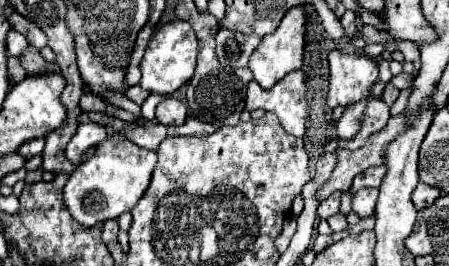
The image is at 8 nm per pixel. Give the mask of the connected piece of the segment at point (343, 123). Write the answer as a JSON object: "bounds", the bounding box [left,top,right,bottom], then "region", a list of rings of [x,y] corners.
{"bounds":[338,99,366,135],"region":[[[366,99],[360,101],[358,105],[352,105],[352,109],[346,109],[338,121],[338,135],[354,135],[358,125],[360,125],[360,117],[364,113],[364,105],[366,105]]]}

